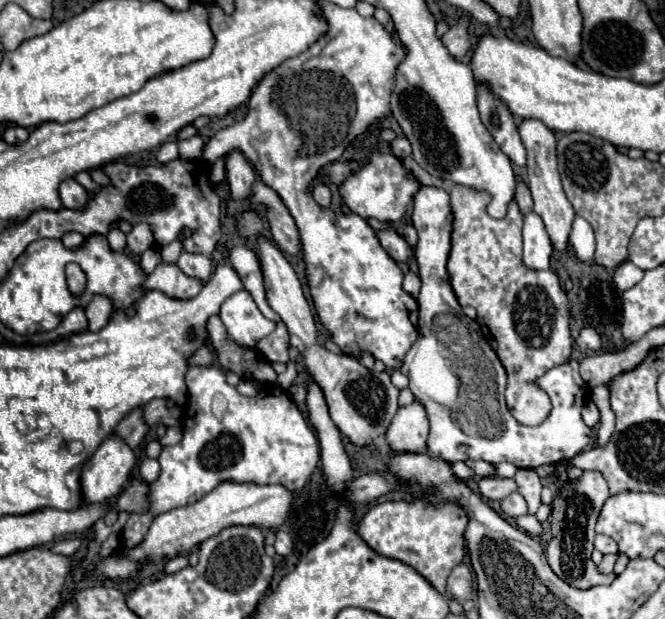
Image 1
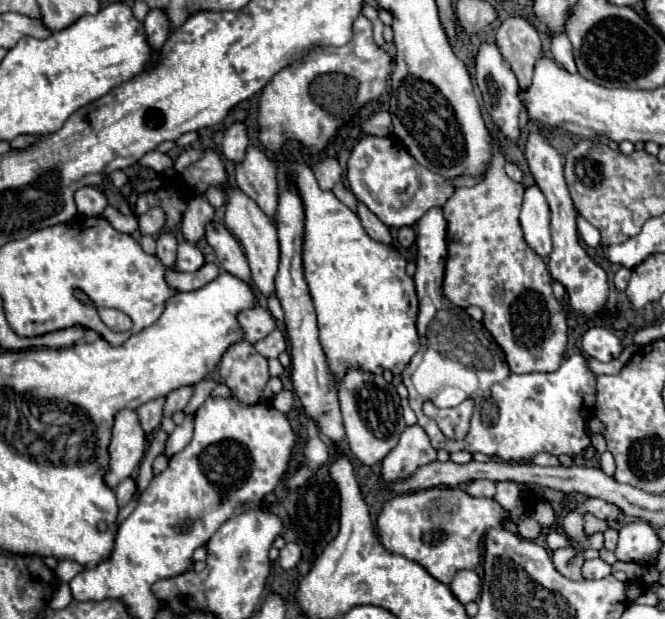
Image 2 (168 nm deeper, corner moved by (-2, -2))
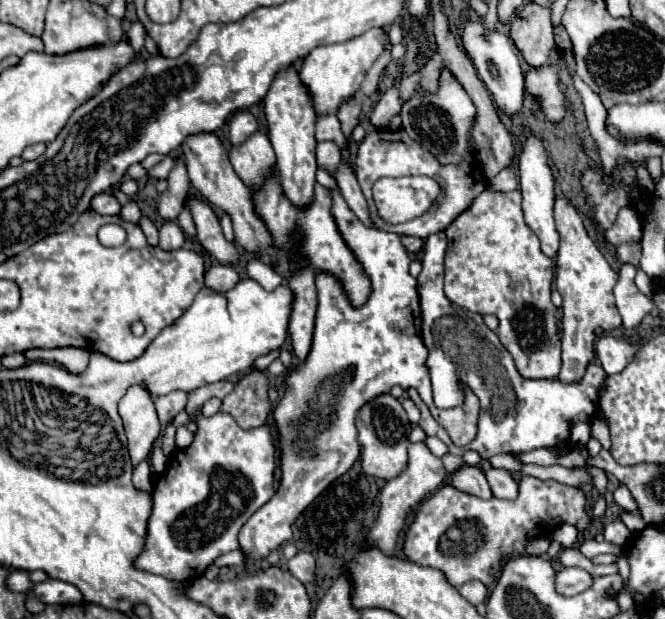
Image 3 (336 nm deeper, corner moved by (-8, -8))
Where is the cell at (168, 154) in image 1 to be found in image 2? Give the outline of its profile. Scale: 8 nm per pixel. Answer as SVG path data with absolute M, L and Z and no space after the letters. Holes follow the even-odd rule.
M150 151L150 153L146 153L146 157L142 157L140 163L142 163L144 167L154 169L156 173L162 173L162 171L166 171L166 169L170 169L170 167L174 165L172 157L168 157L166 153L160 153L160 151Z

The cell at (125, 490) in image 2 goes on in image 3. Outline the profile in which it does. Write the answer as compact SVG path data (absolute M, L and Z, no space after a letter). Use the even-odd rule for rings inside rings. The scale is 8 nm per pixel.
M144 459L144 461L140 461L138 465L136 465L136 469L134 469L134 477L132 477L132 481L134 481L134 485L138 487L138 489L142 489L142 491L148 491L150 487L152 487L152 483L150 483L150 463Z

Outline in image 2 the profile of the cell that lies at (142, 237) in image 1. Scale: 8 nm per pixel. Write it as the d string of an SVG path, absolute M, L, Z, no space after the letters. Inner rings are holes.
M154 207L148 213L138 217L138 231L140 231L140 235L156 237L156 235L162 233L162 227L164 227L164 213L158 207Z

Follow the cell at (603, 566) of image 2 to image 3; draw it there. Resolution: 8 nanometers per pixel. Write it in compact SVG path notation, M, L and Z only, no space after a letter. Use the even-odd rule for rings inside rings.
M570 567L570 569L560 569L556 573L556 591L564 597L578 595L584 589L588 589L590 585L592 585L592 575L584 569Z

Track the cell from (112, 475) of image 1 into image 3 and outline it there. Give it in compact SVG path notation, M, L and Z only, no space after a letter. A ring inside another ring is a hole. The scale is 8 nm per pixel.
M132 385L122 397L118 409L124 421L132 465L138 465L150 455L152 445L162 429L154 407L154 397L148 395L146 387Z

